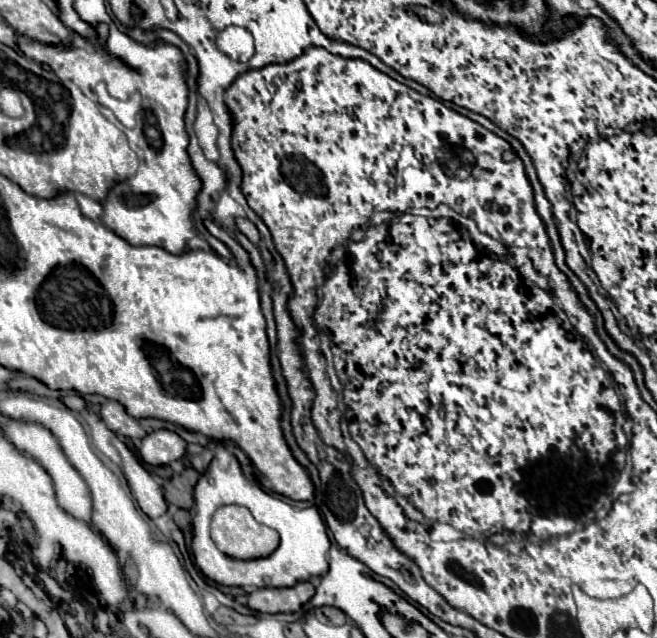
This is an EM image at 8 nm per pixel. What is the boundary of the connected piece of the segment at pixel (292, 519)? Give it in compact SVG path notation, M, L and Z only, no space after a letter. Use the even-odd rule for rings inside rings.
M217 460L211 462L209 470L199 478L195 486L195 506L197 514L193 516L193 556L201 572L217 584L223 586L261 586L261 588L281 588L293 586L301 580L317 580L329 568L329 548L331 542L327 538L327 528L315 506L311 508L293 508L287 502L279 500L265 492L257 482L249 480L239 462L231 462L227 468L219 466ZM223 504L247 504L251 514L259 524L267 524L279 532L279 548L271 552L271 556L259 560L231 560L231 556L223 556L215 544L211 544L211 512L215 508L223 508Z

